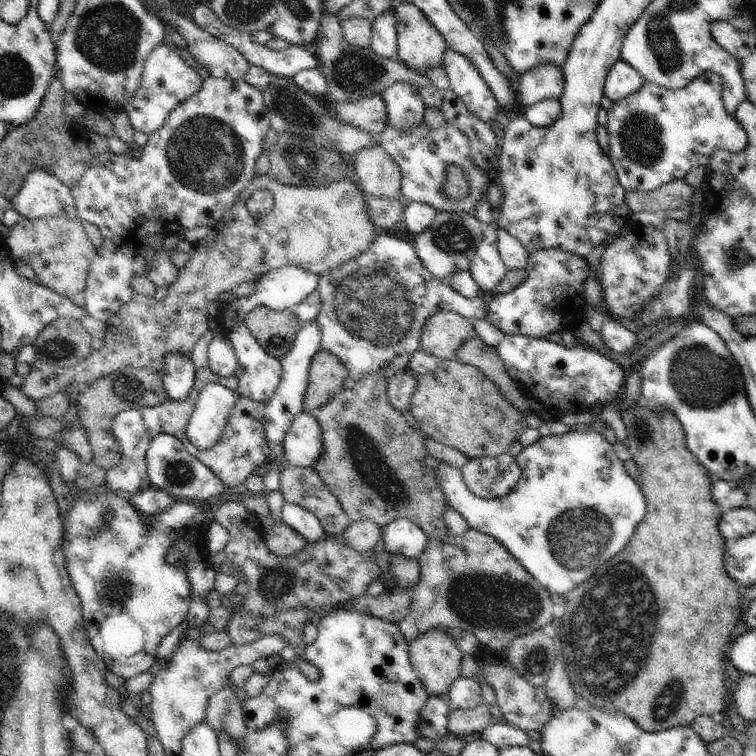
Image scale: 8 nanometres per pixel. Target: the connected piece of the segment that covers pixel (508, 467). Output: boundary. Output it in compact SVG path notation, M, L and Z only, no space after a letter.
M509 452L495 457L469 459L461 470L468 490L487 499L508 496L522 476L522 468Z

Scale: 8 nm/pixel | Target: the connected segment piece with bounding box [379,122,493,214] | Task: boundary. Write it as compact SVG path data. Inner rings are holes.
M445 122L440 128L428 128L426 123L412 130L412 134L398 134L396 128L386 126L379 136L379 142L388 154L398 163L402 173L402 194L404 198L418 201L436 208L436 212L466 212L474 213L476 204L486 199L484 189L489 186L491 177L486 176L482 168L474 164L474 160L468 154L470 142L468 136L462 134L454 124ZM448 166L460 166L466 172L466 178L470 182L470 194L464 200L452 200L442 194L442 186L446 184Z

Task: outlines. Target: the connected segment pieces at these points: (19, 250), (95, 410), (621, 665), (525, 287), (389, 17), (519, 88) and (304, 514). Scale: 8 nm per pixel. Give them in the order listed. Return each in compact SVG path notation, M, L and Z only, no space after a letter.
M46 216L42 218L27 219L21 217L18 224L12 228L12 233L6 237L6 244L11 249L12 258L16 261L22 260L30 264L36 274L36 278L41 284L55 290L60 296L72 298L78 292L85 289L87 278L87 269L96 256L96 247L86 236L78 218L66 219L65 217L56 218L56 216Z
M126 367L82 387L77 395L77 409L80 422L88 432L88 440L93 452L93 462L106 471L113 469L121 460L120 445L112 434L115 416L130 409L155 407L168 401L163 386L162 372L152 368Z
M641 398L636 400L634 404L634 412L632 406L622 408L621 417L624 422L627 438L624 444L633 454L633 460L637 462L640 470L637 484L640 490L646 496L648 502L648 514L644 518L644 522L640 524L640 528L636 530L636 536L632 536L632 542L612 560L608 560L606 564L602 564L584 584L580 584L566 602L566 612L562 618L562 626L560 626L560 634L558 642L561 644L562 656L564 656L564 664L572 682L572 688L580 698L586 698L590 702L590 706L598 708L598 710L618 710L628 714L632 720L636 720L636 724L641 726L646 732L658 732L668 730L674 727L690 727L698 716L710 717L716 712L725 713L726 711L726 692L724 670L722 670L722 660L724 660L724 648L728 644L728 636L732 632L732 628L738 622L740 616L740 594L738 594L738 584L734 582L726 570L724 570L724 538L718 532L718 522L722 518L722 508L718 506L718 502L712 500L712 480L708 475L708 470L696 460L694 454L688 452L686 448L686 438L682 424L678 422L678 418L670 412L670 410L658 410L652 412L645 401Z
M558 248L531 252L526 264L528 278L508 294L487 297L486 320L499 328L505 335L515 334L536 340L546 340L545 338L552 333L562 333L570 328L571 320L576 319L583 312L585 303L584 283L589 271L590 265L584 258L570 254L570 252L564 252L564 250L558 250Z
M396 9L378 15L371 22L370 48L380 56L391 58L397 54Z
M540 64L528 72L524 72L520 77L520 82L515 85L516 87L516 100L518 100L518 105L525 109L528 106L536 104L538 101L544 99L556 99L560 100L562 94L564 94L564 74L562 72L563 68L558 68L554 64Z
M285 502L282 508L283 522L292 530L296 530L307 543L316 544L318 540L328 538L320 521L308 510L304 510L298 504Z

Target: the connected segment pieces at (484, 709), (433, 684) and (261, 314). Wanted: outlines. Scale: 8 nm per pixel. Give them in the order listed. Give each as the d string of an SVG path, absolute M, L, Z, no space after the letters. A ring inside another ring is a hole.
M483 702L468 710L453 710L448 718L447 730L465 740L482 732L484 727L494 720L488 705Z
M434 628L424 634L416 636L412 644L407 644L409 659L414 667L414 672L420 678L429 696L442 696L449 692L452 682L460 677L461 660L463 652L456 646L456 642L450 638L447 629Z
M257 306L244 317L244 324L258 344L270 355L280 359L288 354L303 323L293 308L275 311L267 306Z

